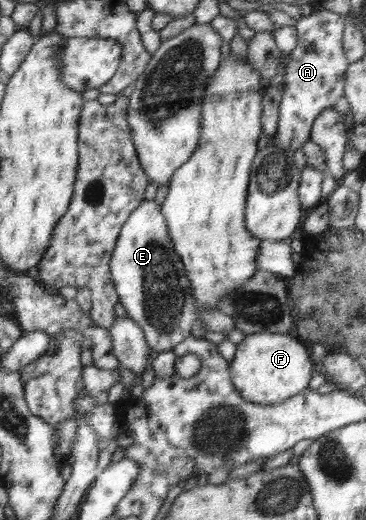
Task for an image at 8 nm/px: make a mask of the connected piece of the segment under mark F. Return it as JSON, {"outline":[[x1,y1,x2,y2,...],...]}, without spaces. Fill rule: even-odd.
{"outline":[[263,332,246,335,237,345,234,359,230,362,230,375,242,400,268,406,286,402,309,389,308,382,315,368,308,345,288,334]]}

